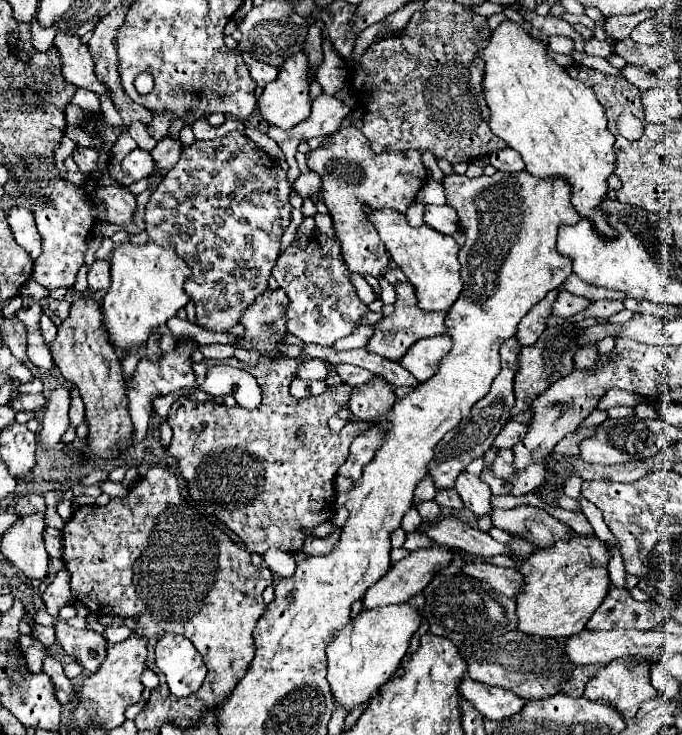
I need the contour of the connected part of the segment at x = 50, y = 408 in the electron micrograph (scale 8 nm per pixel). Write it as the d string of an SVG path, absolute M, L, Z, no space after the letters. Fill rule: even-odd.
M57 387L51 391L45 407L45 417L43 417L43 431L41 431L41 445L43 449L55 447L63 433L69 427L69 389L67 387Z

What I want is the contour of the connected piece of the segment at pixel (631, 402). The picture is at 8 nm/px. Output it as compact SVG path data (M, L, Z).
M609 391L605 395L605 399L599 401L599 407L597 409L609 409L613 405L629 405L629 407L635 407L637 405L637 395L633 395L629 391Z

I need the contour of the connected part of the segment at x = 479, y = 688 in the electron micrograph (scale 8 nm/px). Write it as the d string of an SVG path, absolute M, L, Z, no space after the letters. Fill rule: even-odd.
M469 677L461 679L457 689L459 689L461 697L465 701L469 701L487 719L505 719L505 717L521 711L521 707L525 705L525 701L521 697L513 695L513 691L477 683Z

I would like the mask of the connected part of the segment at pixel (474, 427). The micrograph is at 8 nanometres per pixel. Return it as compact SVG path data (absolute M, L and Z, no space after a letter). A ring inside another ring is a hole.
M511 337L501 345L501 371L499 375L493 379L489 393L475 403L475 407L471 409L469 417L461 421L459 427L455 427L453 431L449 431L437 445L435 445L435 457L433 461L427 463L427 473L433 479L433 485L437 491L443 489L451 489L457 475L477 457L481 457L487 449L491 449L493 439L497 437L497 433L501 431L501 427L511 419L511 407L515 403L513 397L513 377L517 371L517 355L519 355L519 347L517 341Z

